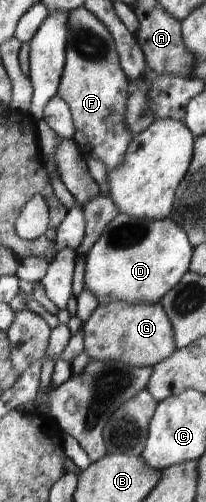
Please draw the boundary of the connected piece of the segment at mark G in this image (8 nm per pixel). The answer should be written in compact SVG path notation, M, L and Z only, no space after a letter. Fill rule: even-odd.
M114 301L110 304L99 304L83 327L86 354L92 360L100 362L114 360L134 368L153 367L177 349L174 342L174 328L159 302L128 304Z

